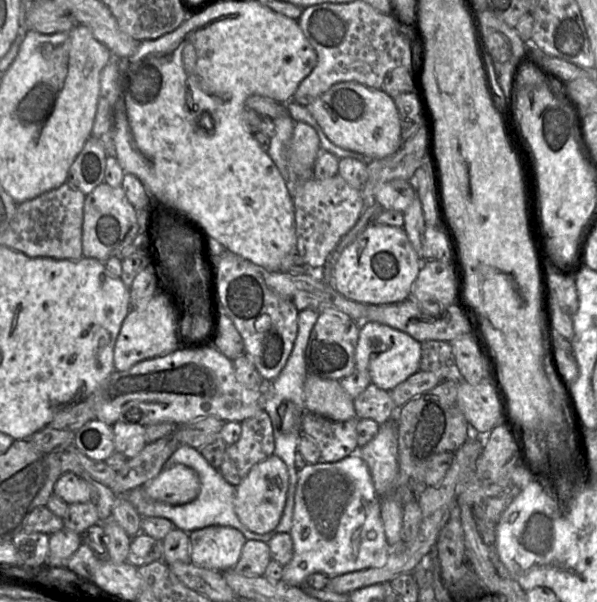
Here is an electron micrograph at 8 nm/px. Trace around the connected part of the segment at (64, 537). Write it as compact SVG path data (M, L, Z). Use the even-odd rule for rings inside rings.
M65 527L49 535L49 553L45 566L67 567L70 557L82 544L82 536Z

